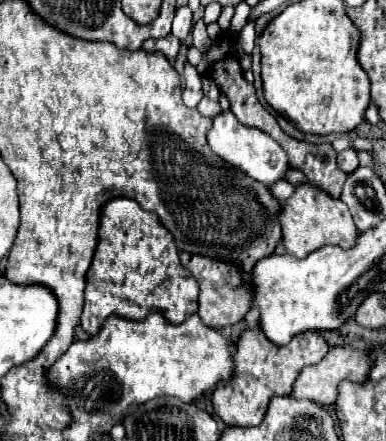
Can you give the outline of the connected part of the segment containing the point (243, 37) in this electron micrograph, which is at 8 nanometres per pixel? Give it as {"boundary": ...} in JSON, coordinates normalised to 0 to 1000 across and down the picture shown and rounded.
{"boundary":[[[642,48],[622,70],[622,79],[617,84],[617,95],[624,102],[632,120],[650,125],[653,116],[661,107],[661,91],[666,86],[666,77],[661,70],[661,50]]]}

